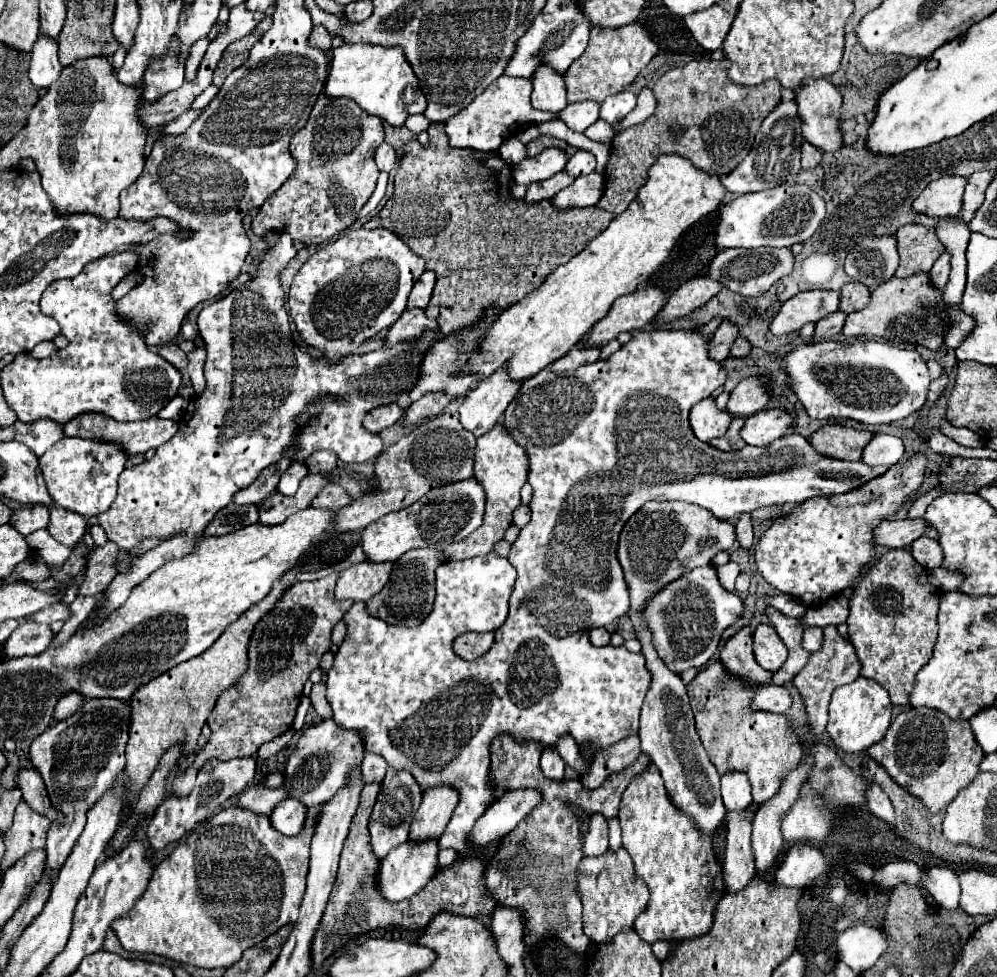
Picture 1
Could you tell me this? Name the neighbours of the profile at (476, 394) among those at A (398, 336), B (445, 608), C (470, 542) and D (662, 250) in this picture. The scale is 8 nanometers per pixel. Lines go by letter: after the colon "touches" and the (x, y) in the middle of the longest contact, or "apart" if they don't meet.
A: apart
B: touches (511, 400)
C: touches (489, 429)
D: touches (488, 376)

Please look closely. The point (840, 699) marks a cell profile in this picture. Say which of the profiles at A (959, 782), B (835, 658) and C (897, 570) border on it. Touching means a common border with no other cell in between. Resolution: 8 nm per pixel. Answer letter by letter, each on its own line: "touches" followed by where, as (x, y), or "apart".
A: touches (882, 736)
B: touches (830, 698)
C: touches (881, 686)

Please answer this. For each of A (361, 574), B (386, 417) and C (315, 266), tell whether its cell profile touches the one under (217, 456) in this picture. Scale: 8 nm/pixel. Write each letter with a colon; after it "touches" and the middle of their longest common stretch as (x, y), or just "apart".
A: apart
B: touches (367, 428)
C: touches (339, 357)

